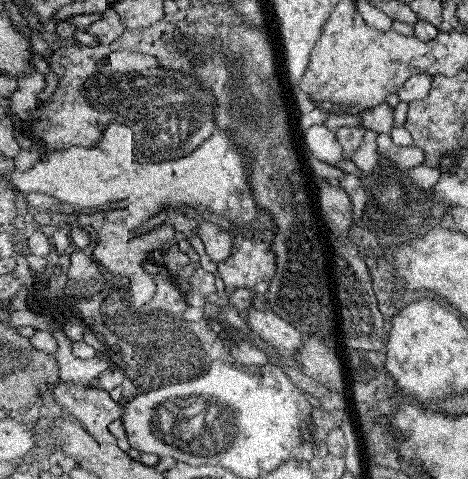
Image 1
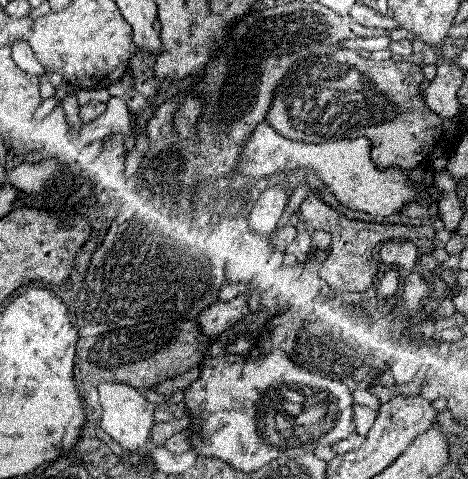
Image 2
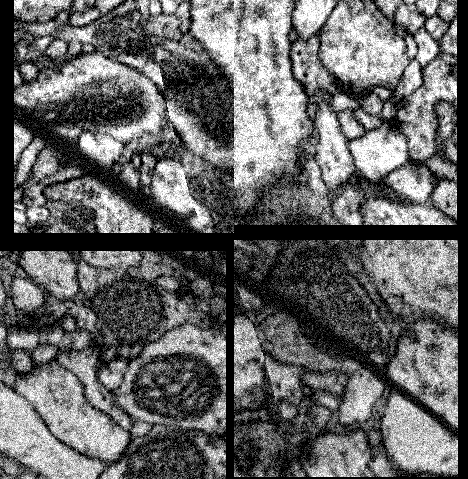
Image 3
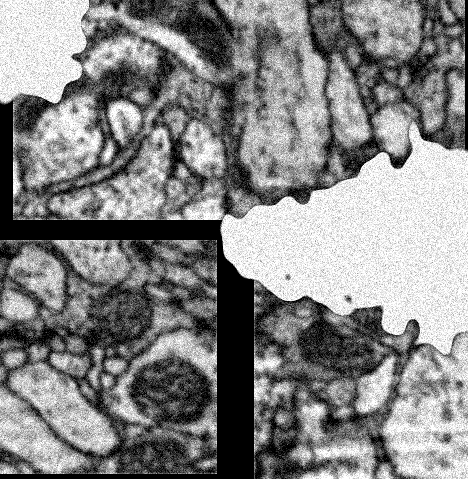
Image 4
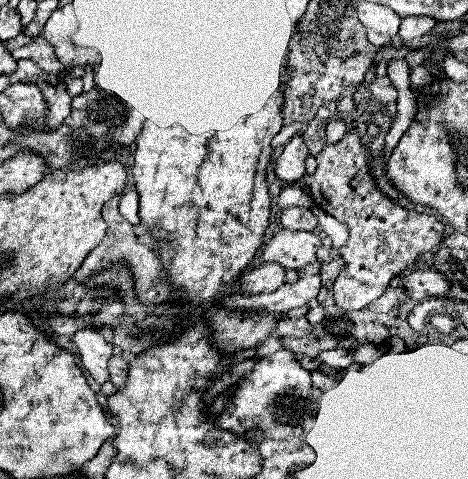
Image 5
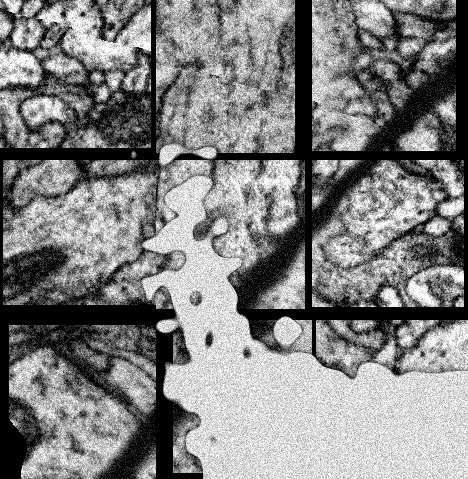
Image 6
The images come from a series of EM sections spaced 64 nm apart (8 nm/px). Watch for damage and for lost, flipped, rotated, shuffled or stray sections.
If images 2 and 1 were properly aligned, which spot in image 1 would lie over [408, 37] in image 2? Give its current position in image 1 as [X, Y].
[62, 22]

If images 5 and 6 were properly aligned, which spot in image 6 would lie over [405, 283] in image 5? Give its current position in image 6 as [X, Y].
[402, 249]

